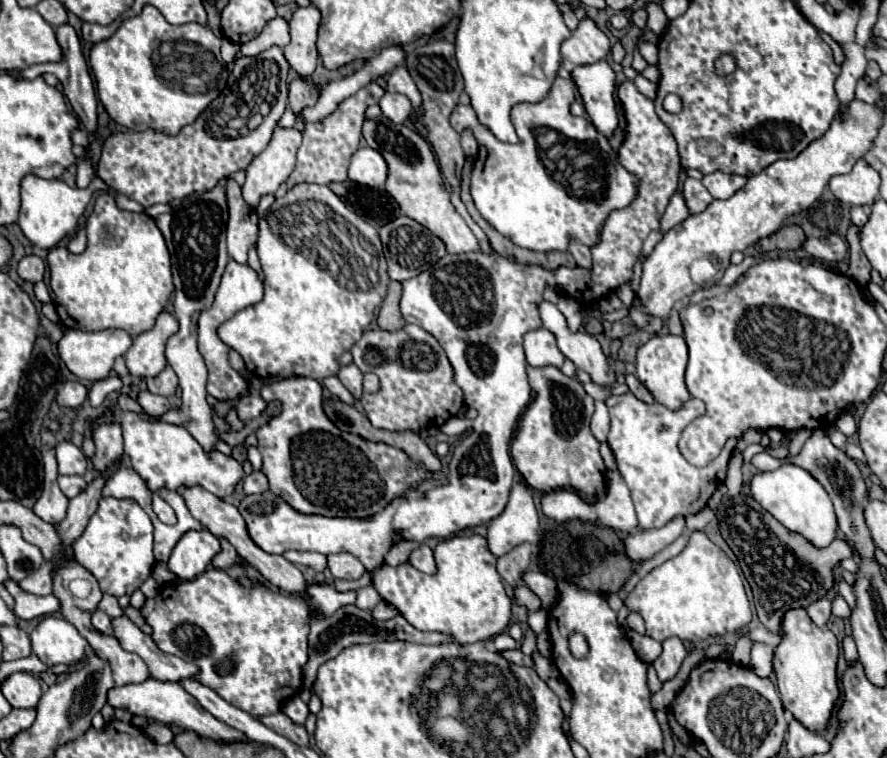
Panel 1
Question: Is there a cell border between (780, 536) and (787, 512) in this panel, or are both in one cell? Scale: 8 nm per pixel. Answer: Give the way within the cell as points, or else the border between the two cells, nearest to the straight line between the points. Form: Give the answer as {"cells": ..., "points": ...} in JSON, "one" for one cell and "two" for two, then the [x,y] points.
{"cells":"two","points":[[750,495],[763,509],[769,511],[779,523],[782,523],[789,531],[802,535],[813,547],[824,549],[829,547],[838,538]]}

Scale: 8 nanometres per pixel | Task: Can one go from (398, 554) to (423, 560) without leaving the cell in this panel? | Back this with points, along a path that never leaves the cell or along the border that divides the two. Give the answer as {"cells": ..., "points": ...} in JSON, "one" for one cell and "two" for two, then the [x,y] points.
{"cells":"two","points":[[408,564],[408,558],[411,556],[411,553],[413,551],[416,551],[416,548],[422,547],[425,543]]}

